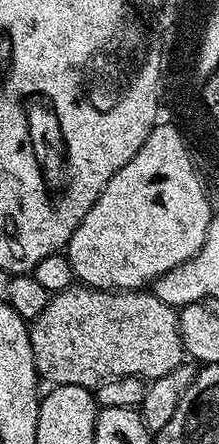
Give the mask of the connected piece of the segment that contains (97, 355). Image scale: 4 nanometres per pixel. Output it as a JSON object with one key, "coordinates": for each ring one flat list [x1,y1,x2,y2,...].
{"coordinates":[[70,285,63,288,62,291,50,294,46,299,49,300,46,301,45,308,38,313,37,320,32,320,29,329,29,340,31,341,31,349,35,357,37,373,44,382,46,379,46,384,56,385,62,383,63,385,79,385,80,387,96,389,104,383,112,383,114,379,126,379,132,375,137,376,139,379,152,381,163,377,167,373,171,373,171,369,175,369,186,358,185,346,181,340,181,330,179,329,179,321,177,320,178,312,174,308,168,307,162,299,155,297,148,290,101,291,98,287]]}

